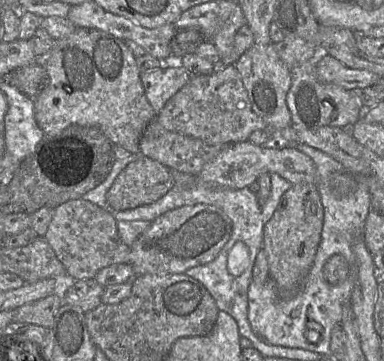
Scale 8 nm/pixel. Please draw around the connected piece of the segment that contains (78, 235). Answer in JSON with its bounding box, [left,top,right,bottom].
[44,199,130,281]

